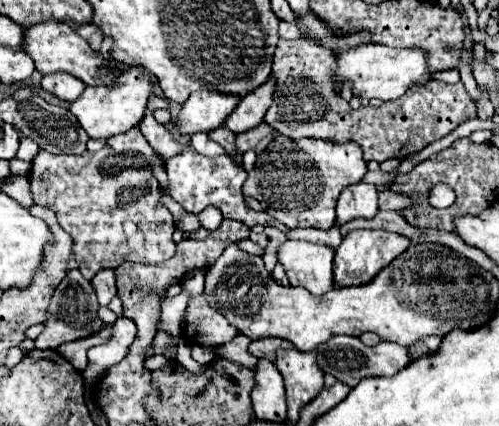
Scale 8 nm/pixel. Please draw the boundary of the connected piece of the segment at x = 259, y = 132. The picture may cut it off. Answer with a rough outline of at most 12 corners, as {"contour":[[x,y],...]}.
{"contour":[[271,125],[235,135],[235,163],[243,165],[243,153],[255,147],[265,135],[277,135]]}

